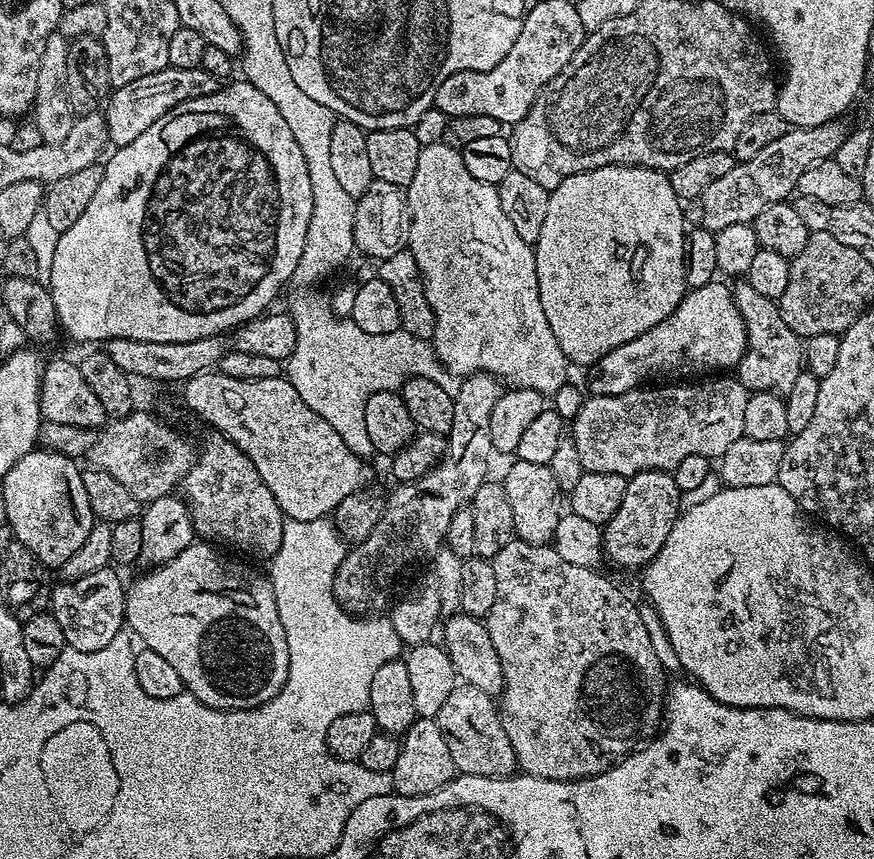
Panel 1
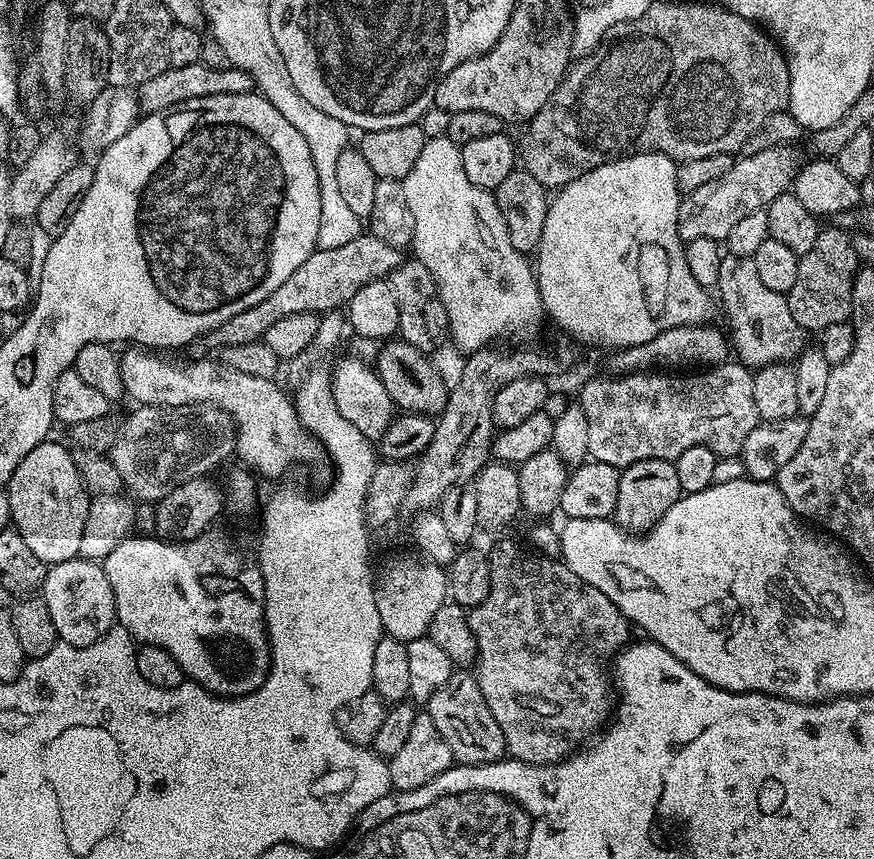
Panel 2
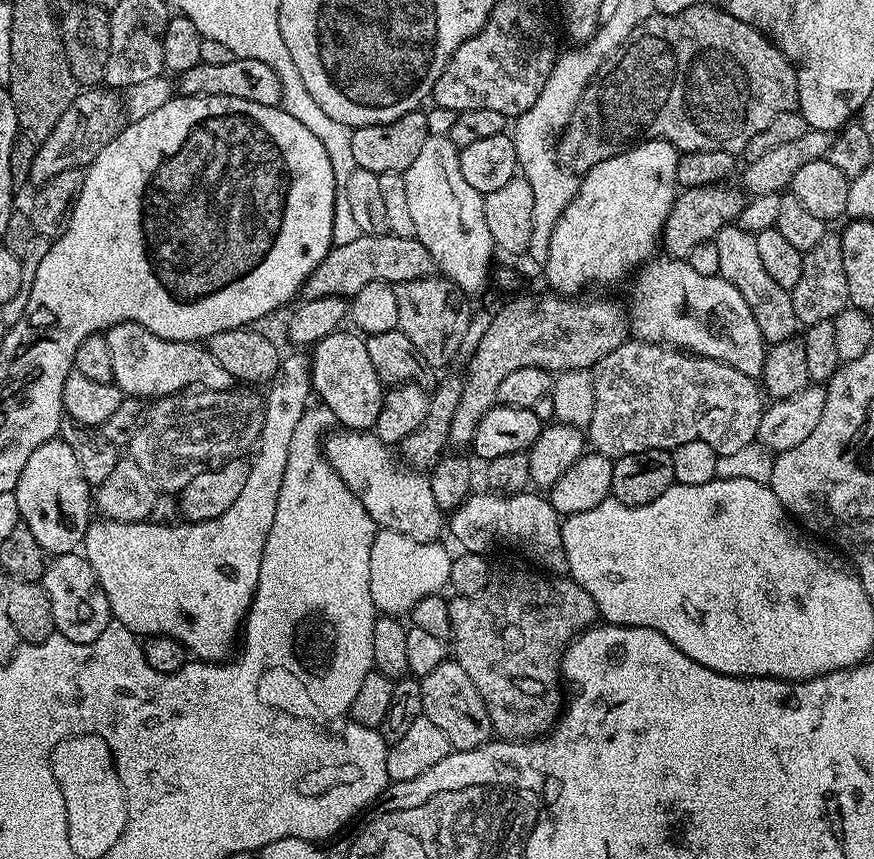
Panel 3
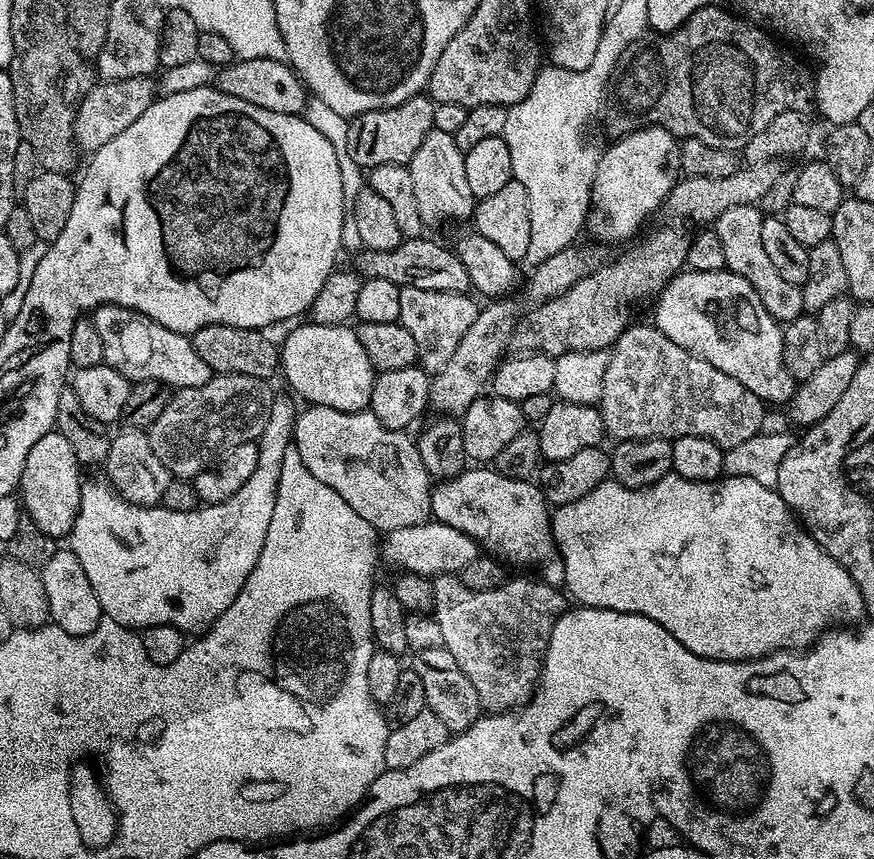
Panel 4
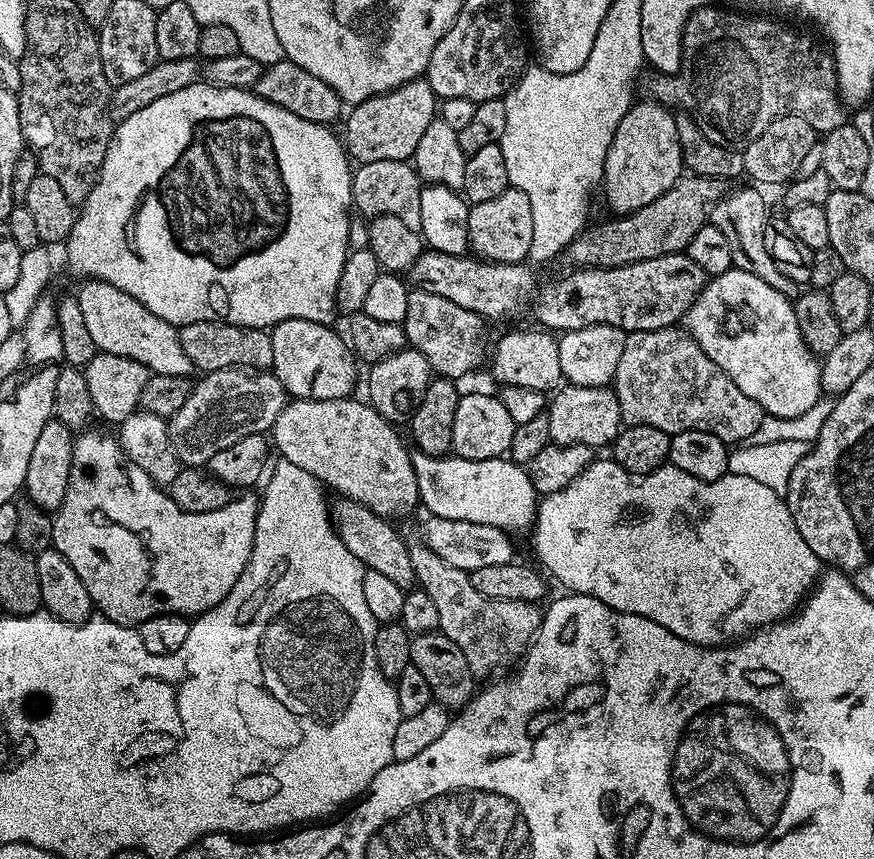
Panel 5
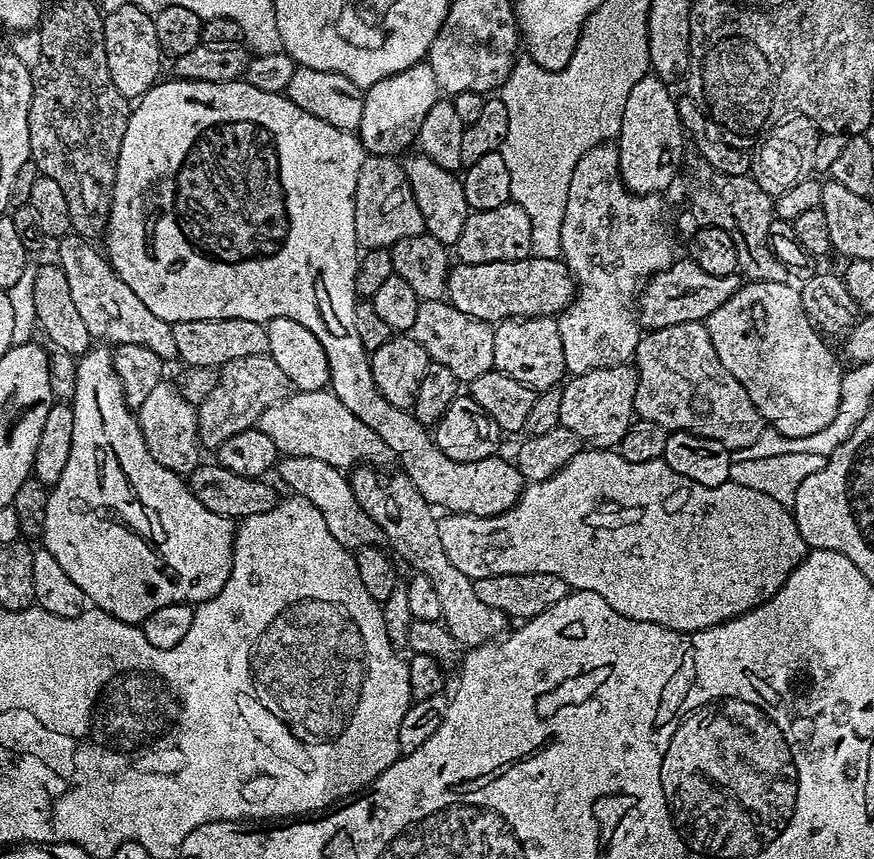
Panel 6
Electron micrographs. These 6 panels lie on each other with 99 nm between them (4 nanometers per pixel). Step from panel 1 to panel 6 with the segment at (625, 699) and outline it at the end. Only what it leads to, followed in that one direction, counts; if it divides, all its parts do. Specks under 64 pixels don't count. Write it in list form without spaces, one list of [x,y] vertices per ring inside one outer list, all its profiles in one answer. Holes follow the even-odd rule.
[[[360,466],[351,473],[354,498],[358,498],[362,508],[370,514],[370,518],[374,518],[386,544],[388,540],[389,546],[393,548],[391,551],[397,557],[400,555],[413,568],[411,570],[413,573],[430,578],[430,582],[434,582],[434,590],[438,590],[438,598],[442,605],[440,620],[448,633],[455,638],[457,645],[476,648],[480,644],[489,644],[491,640],[503,637],[506,632],[504,627],[510,624],[509,617],[505,616],[502,610],[494,610],[486,606],[486,602],[478,602],[474,594],[473,580],[466,574],[462,574],[462,570],[458,570],[458,566],[454,566],[450,558],[446,558],[446,550],[442,550],[442,538],[438,538],[438,516],[433,505],[429,504],[426,498],[422,498],[422,494],[416,489],[414,482],[410,482],[408,476],[403,474],[391,476],[388,472],[375,472],[372,468],[375,467]]]

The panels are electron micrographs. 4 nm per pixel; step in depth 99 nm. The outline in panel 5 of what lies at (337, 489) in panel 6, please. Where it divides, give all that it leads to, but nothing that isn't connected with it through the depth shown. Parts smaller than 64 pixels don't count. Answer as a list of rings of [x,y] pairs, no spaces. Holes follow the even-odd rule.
[[[345,498],[337,499],[331,505],[330,515],[335,523],[336,531],[339,532],[346,550],[358,558],[365,569],[386,574],[398,587],[408,590],[416,584],[414,566],[410,566],[410,554],[408,553],[409,541],[400,537],[400,532],[395,528],[391,519],[374,514],[362,502],[348,500]]]

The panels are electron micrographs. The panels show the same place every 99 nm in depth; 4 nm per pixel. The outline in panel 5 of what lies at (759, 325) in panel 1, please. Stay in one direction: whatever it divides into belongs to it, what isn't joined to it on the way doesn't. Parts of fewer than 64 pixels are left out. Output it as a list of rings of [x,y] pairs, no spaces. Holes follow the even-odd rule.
[[[756,186],[748,187],[752,188],[736,188],[733,192],[731,189],[727,194],[721,196],[719,202],[712,207],[710,223],[718,226],[718,230],[722,230],[722,234],[730,241],[730,254],[735,267],[762,278],[762,282],[766,282],[766,286],[774,286],[774,290],[778,290],[778,294],[786,294],[789,298],[795,298],[802,291],[801,285],[786,278],[786,274],[782,274],[782,270],[778,270],[778,262],[774,262],[774,258],[770,258],[770,254],[766,250],[764,239],[770,213],[768,213],[768,204],[764,201],[763,194],[760,193],[763,191]]]

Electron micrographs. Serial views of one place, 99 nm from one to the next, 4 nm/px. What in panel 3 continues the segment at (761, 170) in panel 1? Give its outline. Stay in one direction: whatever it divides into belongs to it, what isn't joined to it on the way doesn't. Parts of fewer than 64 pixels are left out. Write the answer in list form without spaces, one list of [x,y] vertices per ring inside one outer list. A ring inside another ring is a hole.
[[[722,183],[714,184],[710,188],[686,188],[677,195],[662,233],[662,248],[668,251],[665,253],[669,257],[687,258],[690,250],[698,246],[698,242],[715,240],[726,225],[739,221],[746,196],[739,187],[728,187],[727,183]]]

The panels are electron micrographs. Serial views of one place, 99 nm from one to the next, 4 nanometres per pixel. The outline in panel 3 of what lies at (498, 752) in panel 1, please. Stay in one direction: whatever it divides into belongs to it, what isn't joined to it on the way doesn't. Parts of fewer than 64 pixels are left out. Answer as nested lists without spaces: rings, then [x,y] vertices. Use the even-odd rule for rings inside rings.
[[[449,658],[434,666],[434,670],[430,670],[430,674],[420,680],[420,689],[424,707],[422,714],[430,718],[430,722],[434,722],[434,726],[446,734],[446,738],[450,738],[455,751],[465,752],[493,739],[490,714],[482,702],[482,694],[478,694],[474,682],[470,682],[470,674],[466,674],[466,670],[462,670],[455,659]]]

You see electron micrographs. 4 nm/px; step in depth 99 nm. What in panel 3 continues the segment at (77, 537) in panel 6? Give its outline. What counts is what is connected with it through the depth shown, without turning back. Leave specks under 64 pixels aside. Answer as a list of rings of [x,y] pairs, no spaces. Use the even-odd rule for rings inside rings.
[[[285,355],[280,361],[280,369],[272,375],[267,388],[268,392],[264,396],[264,421],[250,456],[246,487],[224,513],[218,514],[218,518],[210,518],[206,522],[179,522],[180,524],[127,524],[96,518],[89,523],[88,532],[84,535],[82,555],[90,562],[110,602],[113,621],[126,626],[137,637],[172,636],[198,660],[220,662],[233,655],[244,618],[258,586],[264,543],[270,526],[274,526],[278,490],[282,490],[286,458],[290,458],[290,438],[294,438],[294,430],[310,406],[308,396],[313,395],[309,357]]]

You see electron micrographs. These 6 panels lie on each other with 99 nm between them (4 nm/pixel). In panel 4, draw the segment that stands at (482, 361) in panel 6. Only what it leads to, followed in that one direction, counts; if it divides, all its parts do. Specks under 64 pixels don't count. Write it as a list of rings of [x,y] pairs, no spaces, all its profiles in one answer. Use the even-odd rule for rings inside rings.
[[[418,286],[401,288],[398,294],[400,318],[398,323],[406,326],[406,331],[414,338],[414,346],[418,346],[416,355],[419,367],[429,374],[435,374],[450,362],[458,342],[462,342],[462,334],[470,330],[470,322],[474,322],[478,304],[471,300],[471,295],[463,292],[443,292],[442,290],[418,290]]]

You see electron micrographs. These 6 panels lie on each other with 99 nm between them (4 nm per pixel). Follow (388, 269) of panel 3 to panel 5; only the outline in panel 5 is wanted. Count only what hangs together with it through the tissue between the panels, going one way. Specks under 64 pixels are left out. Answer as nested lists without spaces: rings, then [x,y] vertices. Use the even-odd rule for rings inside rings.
[[[425,250],[418,262],[414,262],[414,266],[408,269],[406,280],[409,285],[424,288],[430,294],[438,294],[438,298],[450,298],[450,302],[462,306],[462,310],[470,310],[489,321],[518,313],[524,316],[529,312],[539,327],[556,334],[582,330],[595,324],[621,328],[626,334],[679,325],[706,283],[702,266],[698,266],[698,262],[691,260],[684,252],[666,254],[662,258],[650,258],[617,268],[576,268],[568,270],[572,272],[566,273],[565,276],[554,277],[553,280],[543,280],[535,271],[539,272],[528,262],[498,264],[472,254],[459,256]]]

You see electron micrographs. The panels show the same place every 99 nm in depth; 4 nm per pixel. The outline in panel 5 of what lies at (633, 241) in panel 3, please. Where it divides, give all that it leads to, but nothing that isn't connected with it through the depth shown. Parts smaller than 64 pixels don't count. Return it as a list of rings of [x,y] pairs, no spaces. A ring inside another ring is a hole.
[[[652,100],[633,103],[622,122],[618,122],[618,130],[608,147],[602,193],[616,214],[650,206],[654,198],[662,198],[682,175],[684,159],[678,146],[675,115],[665,105]]]

